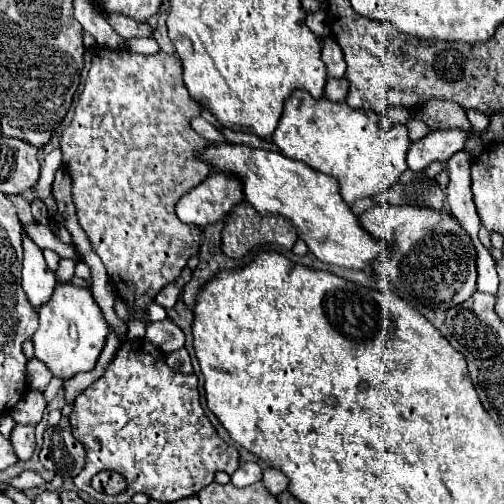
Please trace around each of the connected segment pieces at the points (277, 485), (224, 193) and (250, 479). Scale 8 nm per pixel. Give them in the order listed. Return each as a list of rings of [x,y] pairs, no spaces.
[[[268,468],[264,470],[264,484],[268,486],[270,492],[282,494],[288,488],[288,476],[276,468]]]
[[[214,172],[178,202],[176,214],[182,222],[204,228],[206,224],[224,220],[242,198],[242,182],[238,176]]]
[[[244,462],[240,468],[232,474],[232,484],[234,486],[250,486],[262,480],[262,468],[256,462]]]

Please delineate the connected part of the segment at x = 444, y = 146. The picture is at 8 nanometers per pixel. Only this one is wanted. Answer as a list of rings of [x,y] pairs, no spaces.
[[[436,130],[426,138],[414,142],[408,150],[406,162],[414,172],[424,172],[426,166],[434,160],[446,162],[452,154],[464,148],[466,140],[472,136],[472,130]]]

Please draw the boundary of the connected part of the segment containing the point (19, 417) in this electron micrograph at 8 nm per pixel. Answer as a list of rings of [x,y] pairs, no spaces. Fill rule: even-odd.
[[[28,390],[26,396],[10,410],[10,416],[18,424],[32,424],[32,426],[36,426],[42,420],[42,416],[44,416],[44,408],[46,408],[44,394],[38,392],[38,390]]]

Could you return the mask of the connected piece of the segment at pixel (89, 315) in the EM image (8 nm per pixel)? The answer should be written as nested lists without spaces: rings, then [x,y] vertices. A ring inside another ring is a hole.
[[[70,282],[58,284],[50,302],[38,310],[38,320],[38,330],[32,336],[34,352],[36,358],[50,368],[52,376],[68,380],[80,372],[88,372],[94,368],[110,328],[100,306],[92,298],[90,288],[78,288]]]

